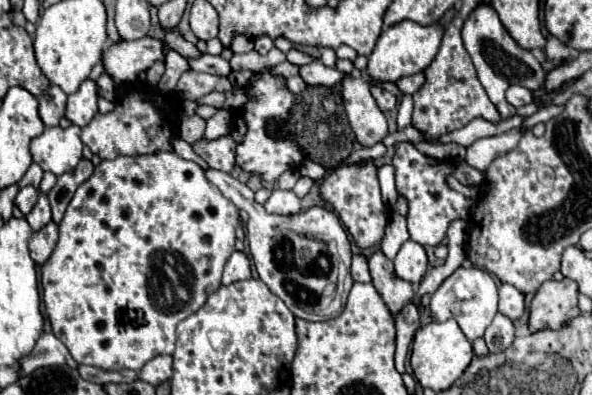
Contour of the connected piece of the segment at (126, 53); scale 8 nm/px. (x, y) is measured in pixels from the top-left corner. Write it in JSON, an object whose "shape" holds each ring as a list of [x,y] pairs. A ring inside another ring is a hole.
{"shape":[[[141,37],[137,41],[121,41],[111,45],[111,49],[103,53],[105,69],[119,87],[137,81],[139,71],[147,71],[155,61],[163,59],[165,45],[163,41],[153,37]]]}

